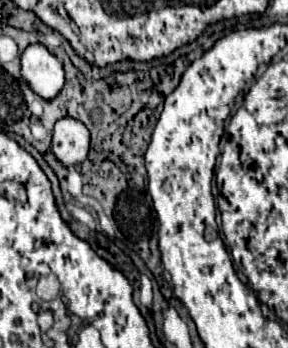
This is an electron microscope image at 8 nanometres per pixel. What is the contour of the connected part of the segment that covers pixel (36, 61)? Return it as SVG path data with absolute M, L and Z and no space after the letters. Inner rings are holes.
M29 44L21 54L21 74L35 94L51 100L65 82L63 64L43 44Z

